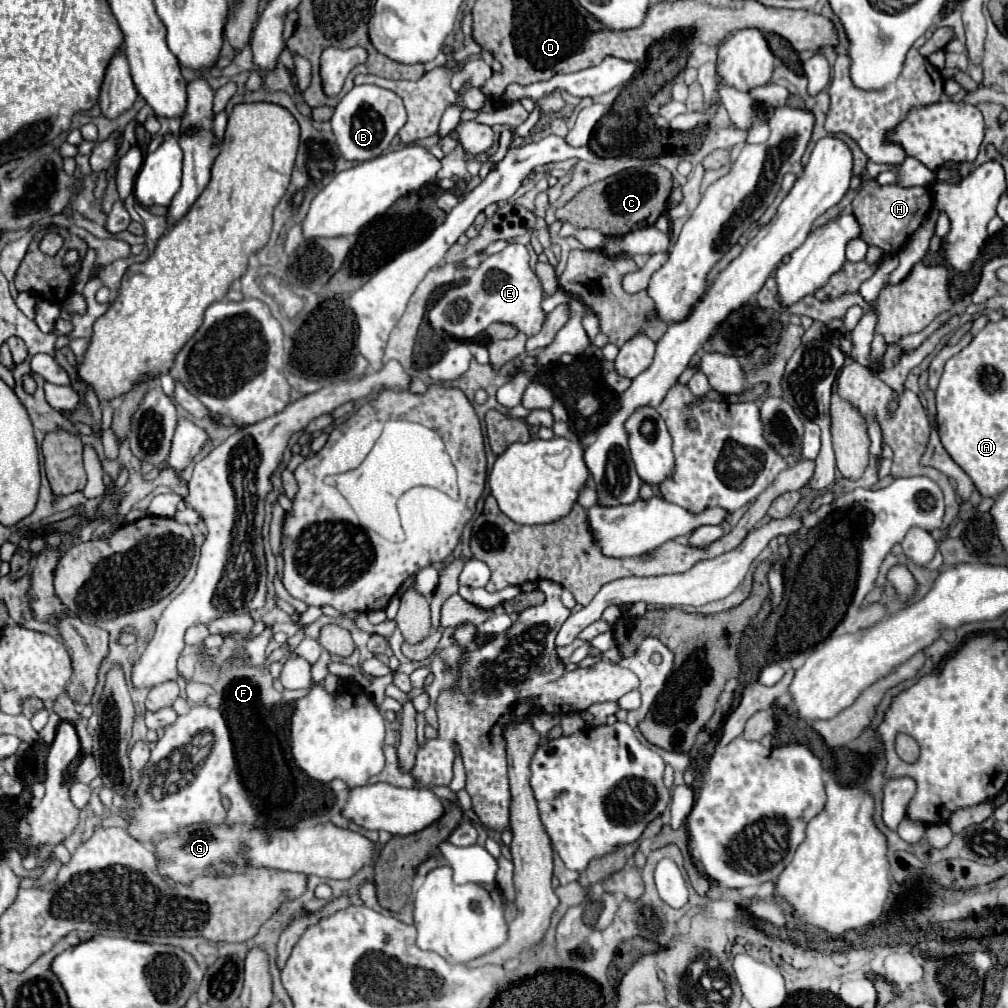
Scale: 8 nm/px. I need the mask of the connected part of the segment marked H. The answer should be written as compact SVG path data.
M867 180L853 204L851 214L855 216L859 228L861 228L861 240L865 240L869 246L877 246L883 250L883 256L897 254L905 242L911 238L911 234L923 224L923 220L933 210L933 192L929 186L915 186L915 188L901 188L901 186L881 186L877 180Z

